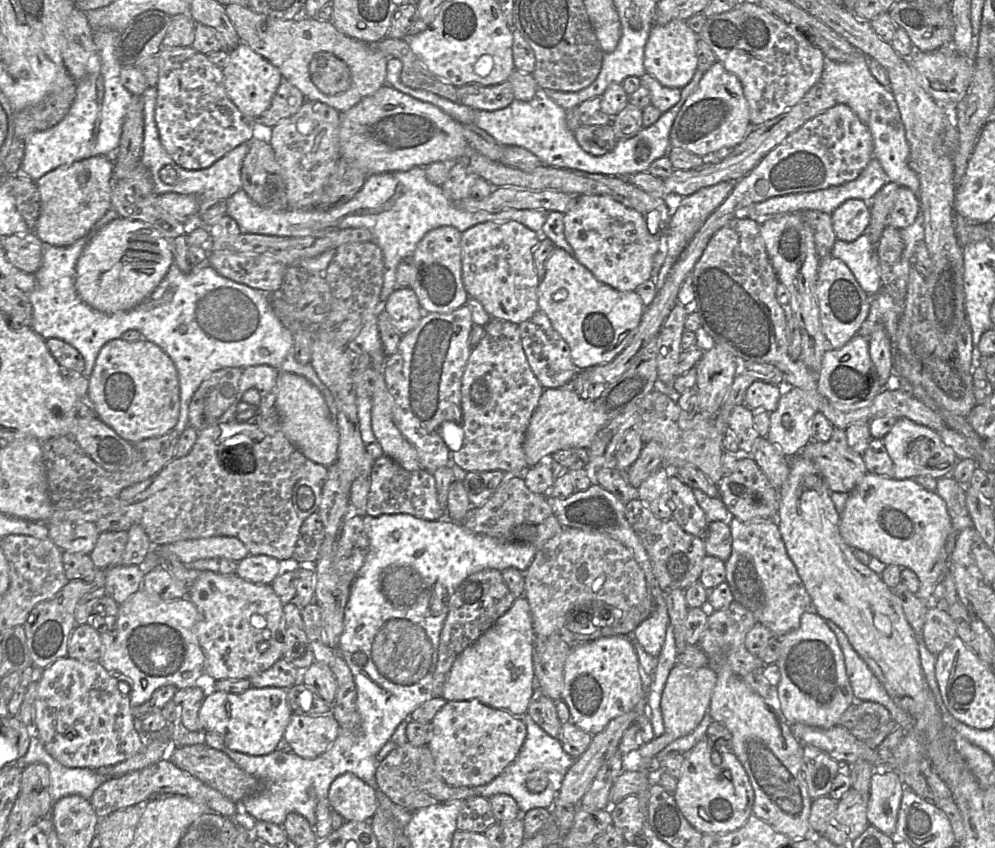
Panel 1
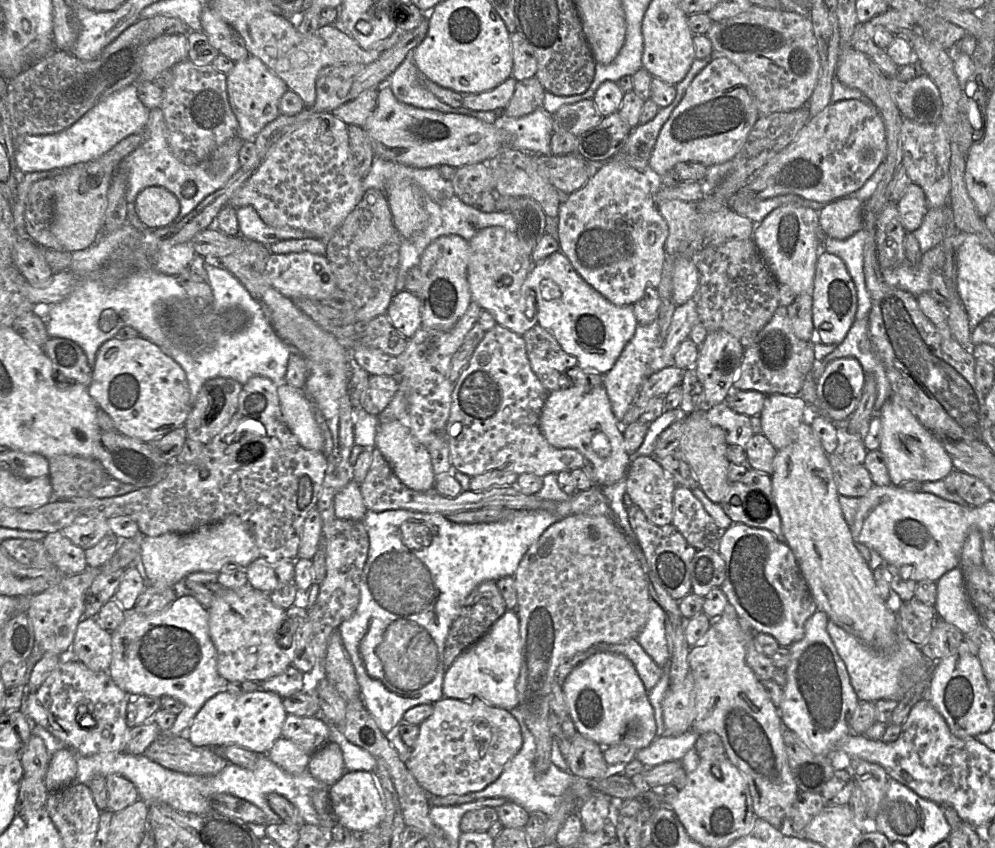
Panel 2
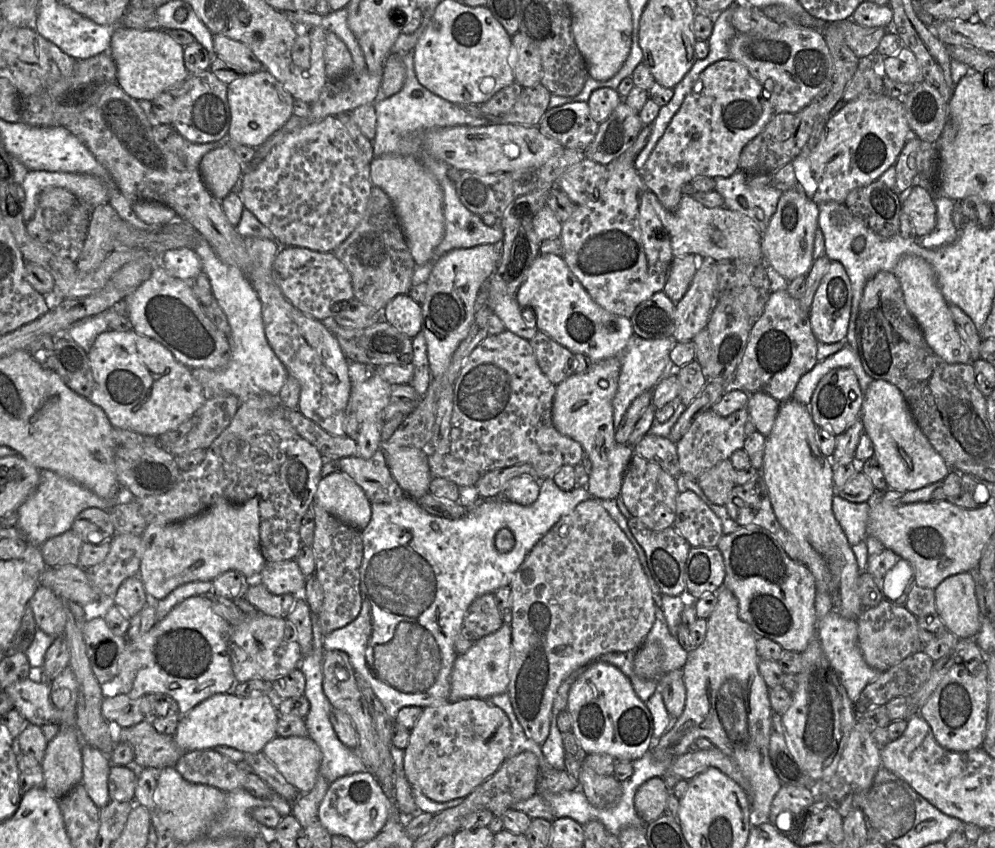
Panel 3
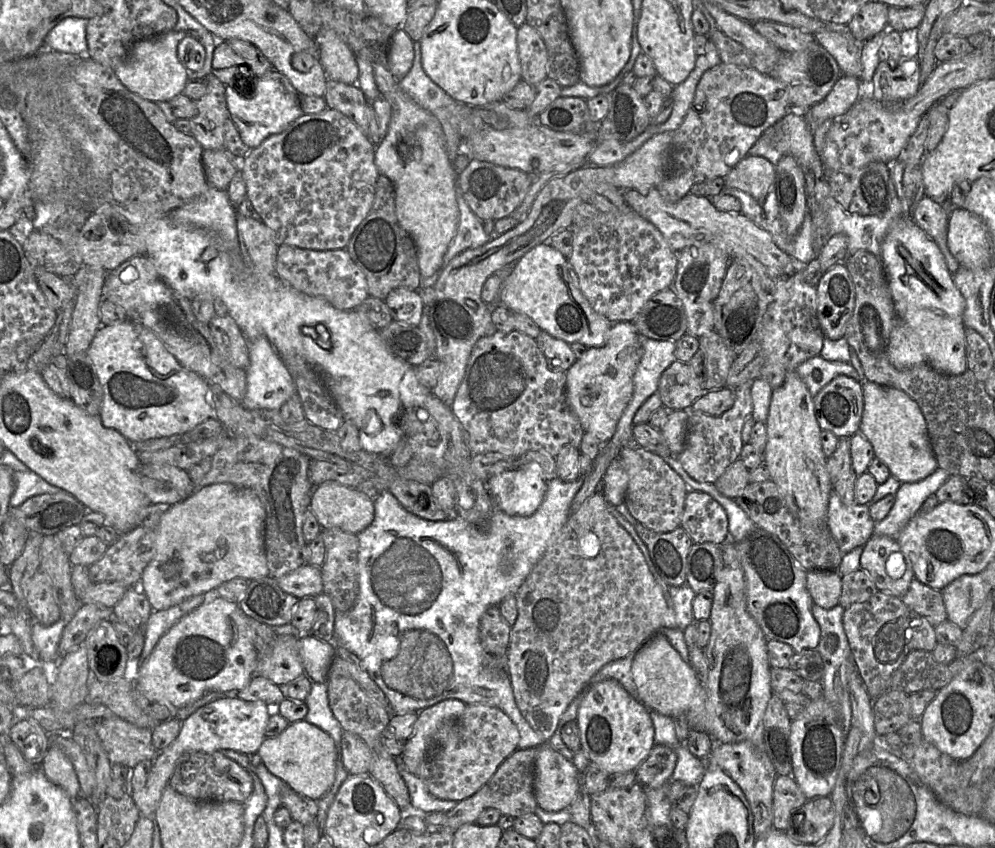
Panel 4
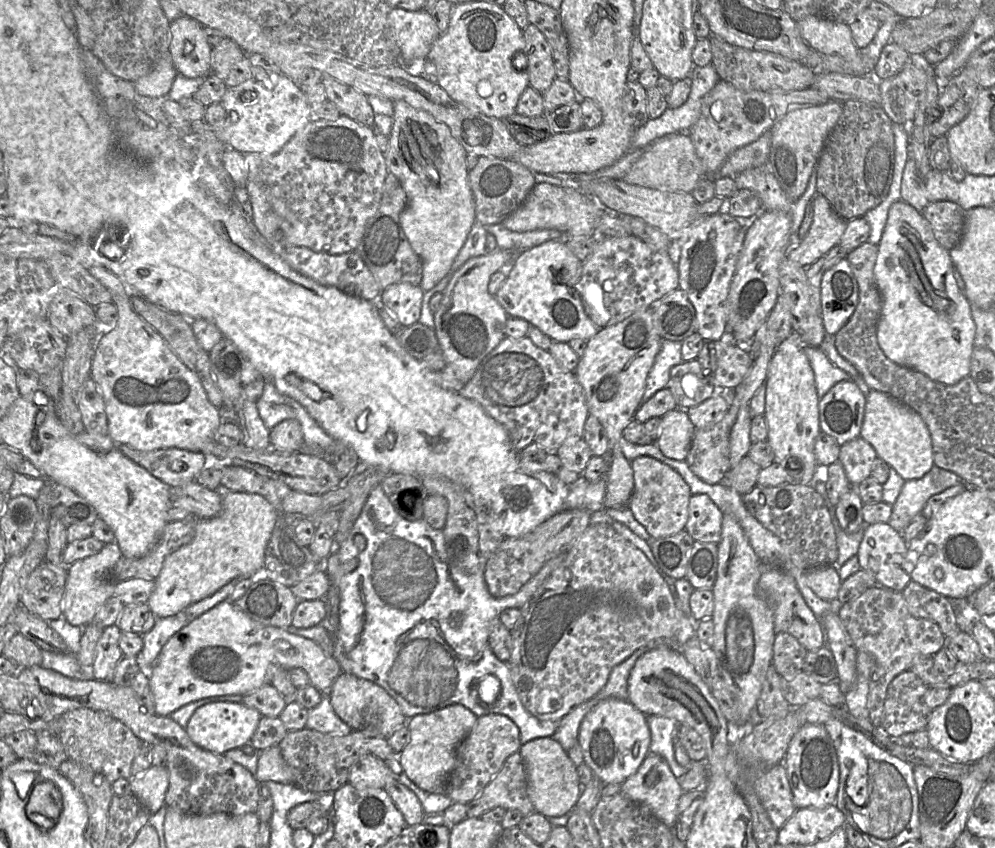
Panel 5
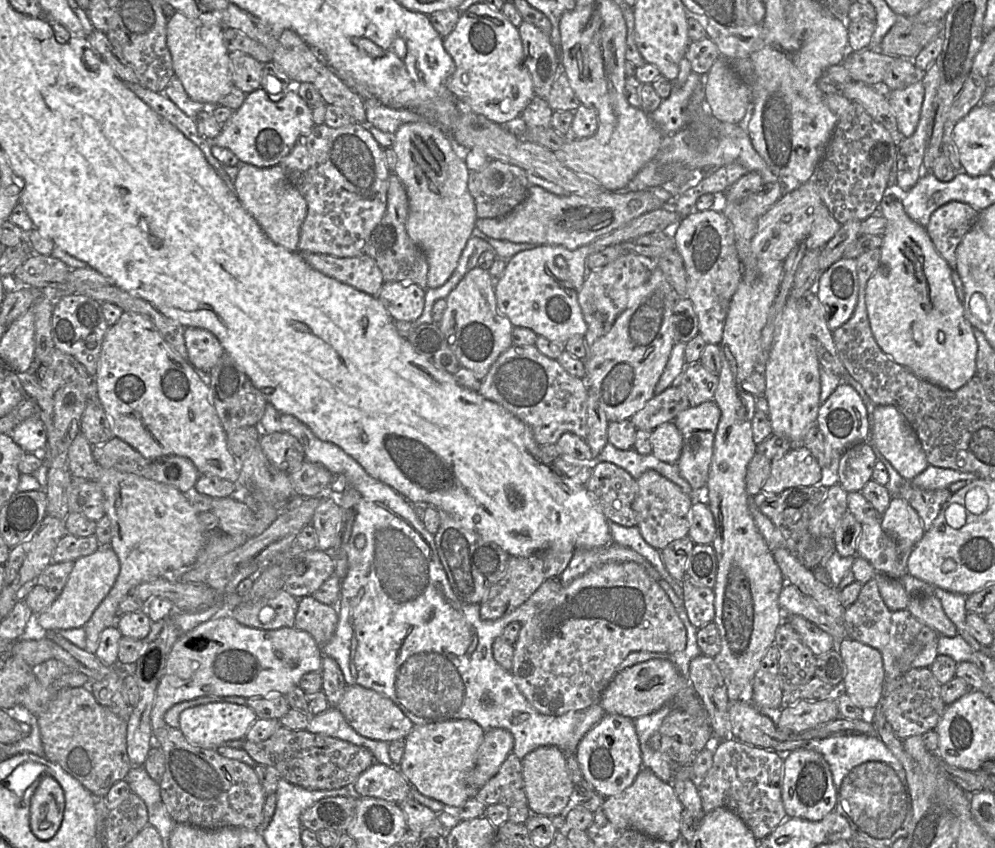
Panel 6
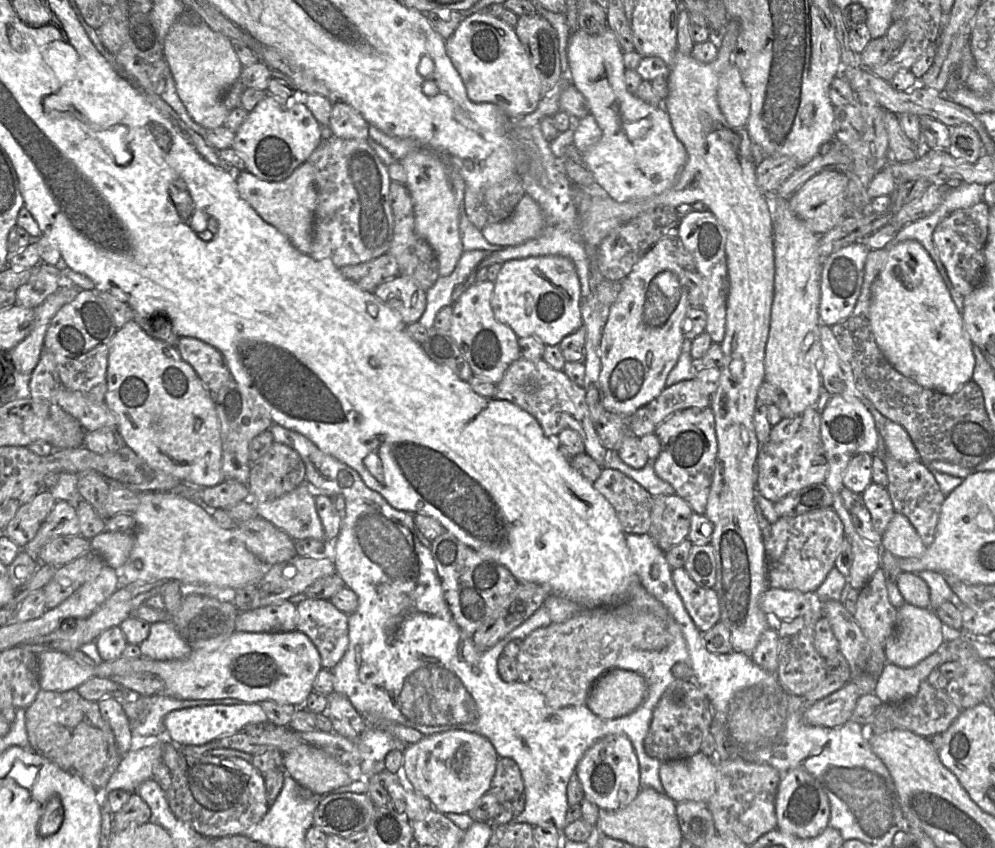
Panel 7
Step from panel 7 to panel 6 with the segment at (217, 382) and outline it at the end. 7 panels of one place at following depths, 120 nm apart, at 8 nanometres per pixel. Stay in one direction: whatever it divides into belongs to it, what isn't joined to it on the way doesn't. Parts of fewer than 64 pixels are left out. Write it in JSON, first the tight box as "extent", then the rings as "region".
{"extent":[184,327,224,375],"region":[[[186,327],[184,339],[189,363],[202,375],[208,375],[224,353],[220,341],[212,332],[199,327]]]}

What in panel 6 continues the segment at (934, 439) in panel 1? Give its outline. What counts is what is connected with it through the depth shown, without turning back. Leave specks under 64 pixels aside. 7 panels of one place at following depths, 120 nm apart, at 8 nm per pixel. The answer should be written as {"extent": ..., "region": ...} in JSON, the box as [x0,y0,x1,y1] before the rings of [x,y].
{"extent":[868,405,929,481],"region":[[[876,405],[873,410],[873,427],[868,442],[889,461],[898,473],[911,481],[929,465],[922,445],[905,417],[891,405]]]}

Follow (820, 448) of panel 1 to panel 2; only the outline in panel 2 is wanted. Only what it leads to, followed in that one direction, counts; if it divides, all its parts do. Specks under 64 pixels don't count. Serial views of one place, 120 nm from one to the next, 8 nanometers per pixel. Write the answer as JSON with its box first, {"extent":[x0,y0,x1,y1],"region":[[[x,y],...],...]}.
{"extent":[828,451,873,497],"region":[[[840,451],[828,454],[837,491],[846,497],[863,497],[873,487],[871,476],[863,464],[850,465]]]}

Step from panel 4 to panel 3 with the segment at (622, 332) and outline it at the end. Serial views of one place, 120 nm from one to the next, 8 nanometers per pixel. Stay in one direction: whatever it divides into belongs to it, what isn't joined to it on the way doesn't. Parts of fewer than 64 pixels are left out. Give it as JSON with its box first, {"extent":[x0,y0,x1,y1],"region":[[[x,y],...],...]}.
{"extent":[552,356,634,499],"region":[[[613,356],[592,363],[585,373],[572,373],[556,385],[552,404],[552,421],[562,434],[578,441],[591,463],[587,489],[596,499],[616,499],[634,447],[615,440],[613,398],[618,387],[621,357]]]}

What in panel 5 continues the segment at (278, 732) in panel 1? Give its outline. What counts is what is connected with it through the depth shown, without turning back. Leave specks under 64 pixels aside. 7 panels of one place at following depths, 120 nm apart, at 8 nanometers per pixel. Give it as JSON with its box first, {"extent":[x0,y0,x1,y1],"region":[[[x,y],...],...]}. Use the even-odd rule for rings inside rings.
{"extent":[129,702,261,813],"region":[[[210,702],[194,711],[185,727],[185,731],[196,745],[223,755],[230,749],[240,748],[250,742],[261,716],[258,710],[241,702]],[[151,765],[143,773],[132,776],[129,782],[131,793],[149,813],[155,813],[165,805],[169,786],[169,773],[165,765]]]}

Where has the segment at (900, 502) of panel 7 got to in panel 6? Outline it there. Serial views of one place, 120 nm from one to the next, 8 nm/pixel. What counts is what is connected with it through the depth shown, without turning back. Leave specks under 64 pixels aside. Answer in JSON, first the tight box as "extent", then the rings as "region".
{"extent":[899,480,952,531],"region":[[[907,480],[903,481],[899,491],[899,497],[906,500],[918,513],[924,531],[930,529],[942,506],[952,494],[947,488],[937,490],[921,489],[913,486]]]}

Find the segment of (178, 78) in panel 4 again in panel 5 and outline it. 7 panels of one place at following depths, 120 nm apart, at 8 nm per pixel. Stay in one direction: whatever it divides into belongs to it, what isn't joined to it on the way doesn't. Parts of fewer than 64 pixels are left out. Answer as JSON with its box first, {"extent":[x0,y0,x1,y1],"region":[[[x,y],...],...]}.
{"extent":[134,51,178,98],"region":[[[170,51],[162,55],[153,69],[134,82],[136,91],[153,98],[168,98],[178,72],[174,67]]]}

